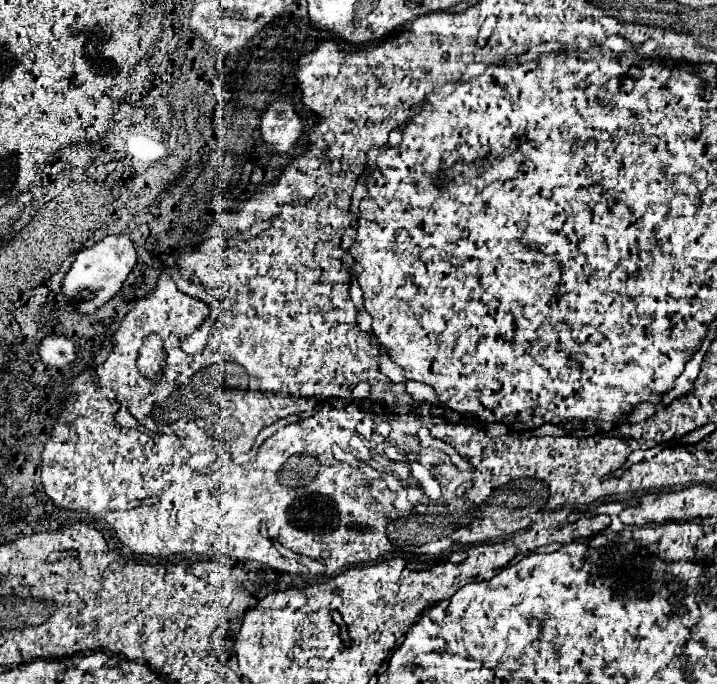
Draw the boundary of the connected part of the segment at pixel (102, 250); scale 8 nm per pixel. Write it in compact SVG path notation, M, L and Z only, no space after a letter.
M107 236L101 242L97 242L91 248L83 248L75 262L71 264L69 272L63 278L63 286L61 286L61 294L65 294L67 298L75 298L79 294L83 294L85 290L91 290L91 300L83 302L83 306L77 308L85 308L87 314L97 312L103 304L107 304L123 286L125 278L129 276L129 272L133 270L133 266L137 264L137 252L131 244L131 240L127 236Z

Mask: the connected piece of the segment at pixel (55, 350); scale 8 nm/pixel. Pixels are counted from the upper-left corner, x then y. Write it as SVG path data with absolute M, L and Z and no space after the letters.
M48 334L40 341L38 353L45 364L62 368L75 360L75 344L65 336Z

